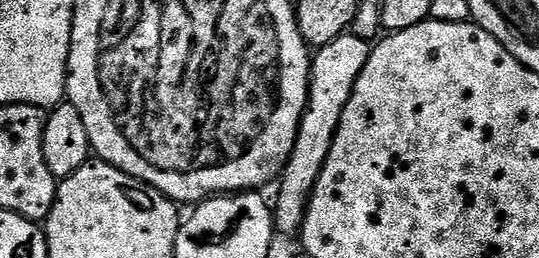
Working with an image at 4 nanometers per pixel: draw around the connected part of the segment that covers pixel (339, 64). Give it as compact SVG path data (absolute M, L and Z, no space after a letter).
M351 32L339 34L334 40L330 40L330 44L321 46L315 51L312 58L312 77L308 80L308 106L304 109L304 115L298 128L298 136L294 140L294 148L290 152L288 163L284 166L278 179L280 191L276 194L276 202L274 198L274 217L277 231L299 231L304 222L304 214L308 210L308 201L312 195L312 189L326 164L326 156L330 156L330 148L337 145L336 133L340 130L340 121L343 120L344 113L348 110L348 102L353 101L354 84L358 80L362 68L366 68L366 60L371 54L372 46L370 43L359 39Z

